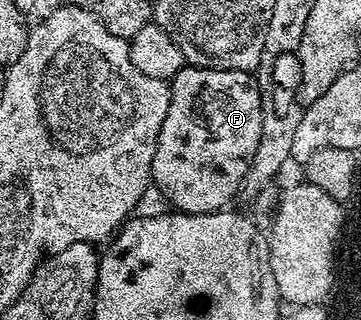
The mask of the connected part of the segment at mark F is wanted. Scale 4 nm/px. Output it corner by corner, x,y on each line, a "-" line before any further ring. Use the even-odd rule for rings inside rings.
187,65
180,73
175,74
169,83
170,103
168,112
164,116
164,124
160,128
160,136
156,144
156,152
152,160
152,182
155,187
162,189
162,194
171,202
175,211
183,214
213,214
231,205
230,197
239,193
245,173
248,172
250,161
253,160
253,154
256,152
256,146
260,141
260,128
262,113
264,111
264,96
258,92
258,86
253,82
251,75
245,70
202,70
198,66

